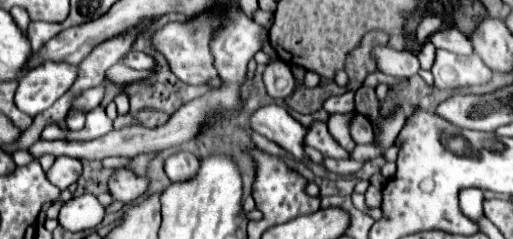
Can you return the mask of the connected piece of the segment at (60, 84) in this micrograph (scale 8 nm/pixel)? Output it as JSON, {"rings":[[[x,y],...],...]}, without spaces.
{"rings":[[[46,60],[26,72],[16,90],[16,106],[28,116],[38,116],[64,96],[76,82],[78,68],[66,62]]]}

